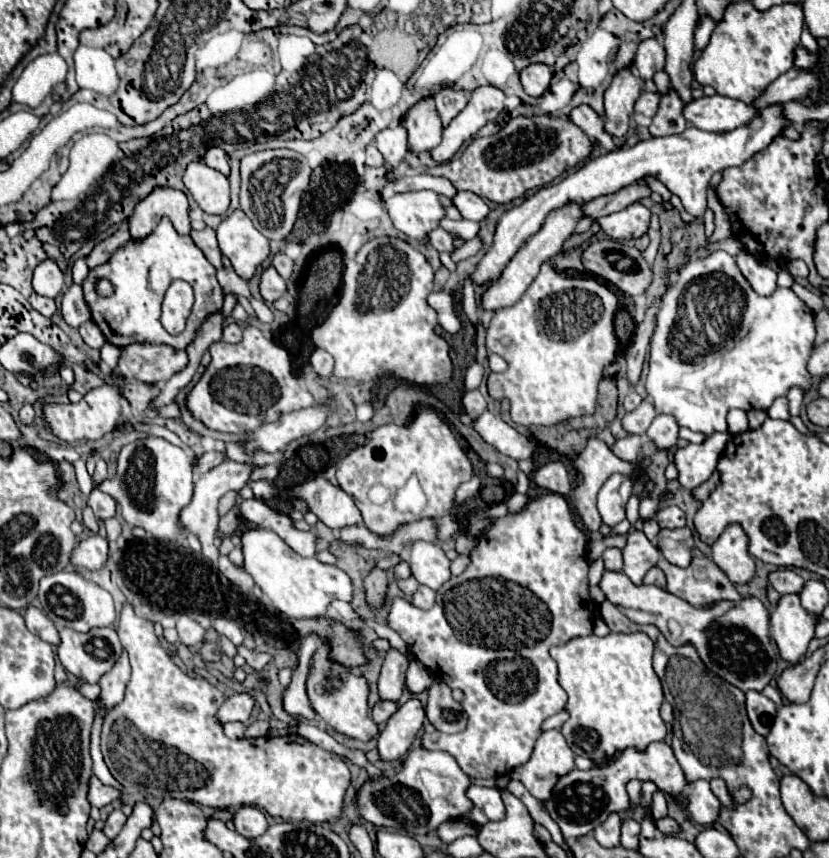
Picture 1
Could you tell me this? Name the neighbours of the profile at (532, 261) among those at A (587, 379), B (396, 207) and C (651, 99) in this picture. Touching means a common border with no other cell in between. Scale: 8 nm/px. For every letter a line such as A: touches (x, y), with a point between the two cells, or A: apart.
A: touches (526, 290)
B: apart
C: apart

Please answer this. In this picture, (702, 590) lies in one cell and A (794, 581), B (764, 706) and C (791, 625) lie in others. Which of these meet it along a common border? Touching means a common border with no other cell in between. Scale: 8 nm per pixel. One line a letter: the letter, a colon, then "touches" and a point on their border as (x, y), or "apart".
A: apart
B: apart
C: apart

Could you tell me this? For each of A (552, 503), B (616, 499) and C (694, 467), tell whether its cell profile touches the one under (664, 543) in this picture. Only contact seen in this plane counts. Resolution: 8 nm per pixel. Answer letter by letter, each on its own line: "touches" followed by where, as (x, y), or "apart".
A: apart
B: apart
C: apart

